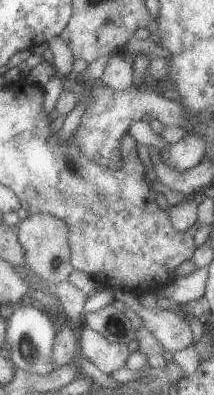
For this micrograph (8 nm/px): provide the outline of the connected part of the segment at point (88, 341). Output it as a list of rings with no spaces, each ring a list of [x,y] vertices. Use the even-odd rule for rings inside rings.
[[[88,325],[80,327],[80,352],[107,375],[125,366],[133,347],[111,343]]]

